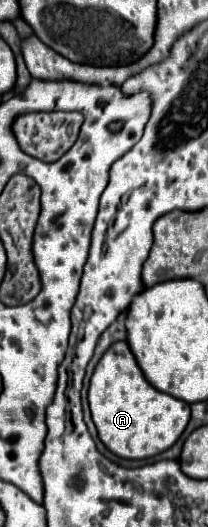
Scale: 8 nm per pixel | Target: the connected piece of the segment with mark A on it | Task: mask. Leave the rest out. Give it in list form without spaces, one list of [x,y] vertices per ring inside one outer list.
[[[126,342],[112,344],[100,358],[90,380],[88,402],[102,444],[112,454],[128,460],[152,458],[168,450],[190,420],[190,406],[186,402],[158,392],[146,382]]]

